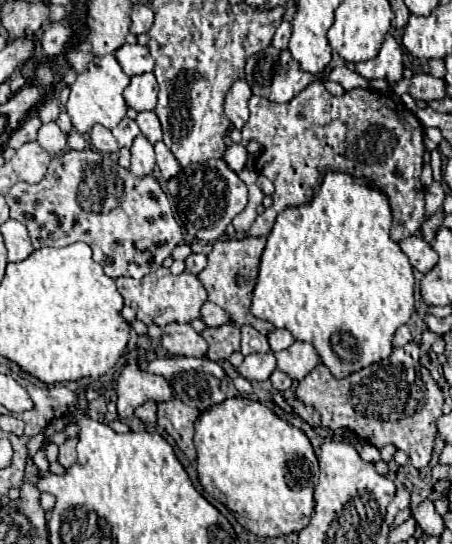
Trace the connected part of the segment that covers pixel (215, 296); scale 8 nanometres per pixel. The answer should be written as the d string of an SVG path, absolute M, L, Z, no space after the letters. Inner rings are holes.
M229 238L229 240L217 240L213 244L213 252L207 256L209 264L205 270L201 270L199 280L203 282L209 300L217 306L221 306L237 324L249 324L255 330L259 330L263 336L267 336L269 332L275 330L273 324L267 324L265 320L259 320L251 314L251 294L257 282L257 272L259 272L259 260L265 248L265 240L263 238Z

